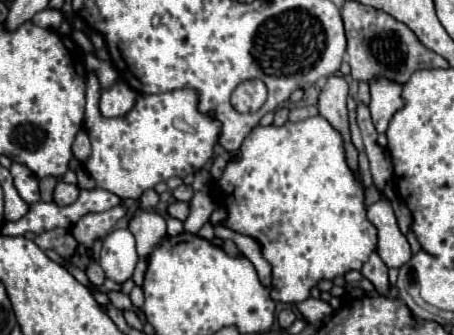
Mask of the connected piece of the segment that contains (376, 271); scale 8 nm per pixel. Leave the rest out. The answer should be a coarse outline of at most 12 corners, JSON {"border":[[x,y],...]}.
{"border":[[376,252],[362,274],[386,296],[396,296],[388,284],[388,268]]}

